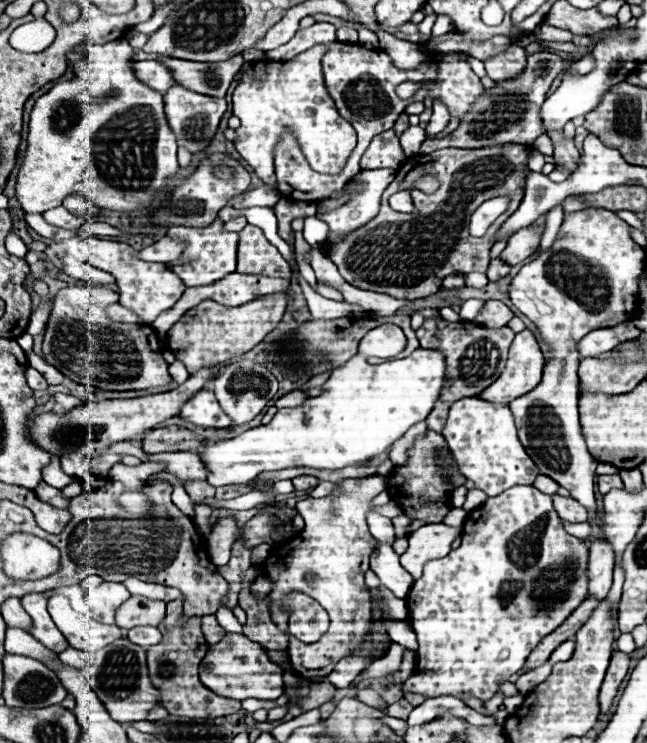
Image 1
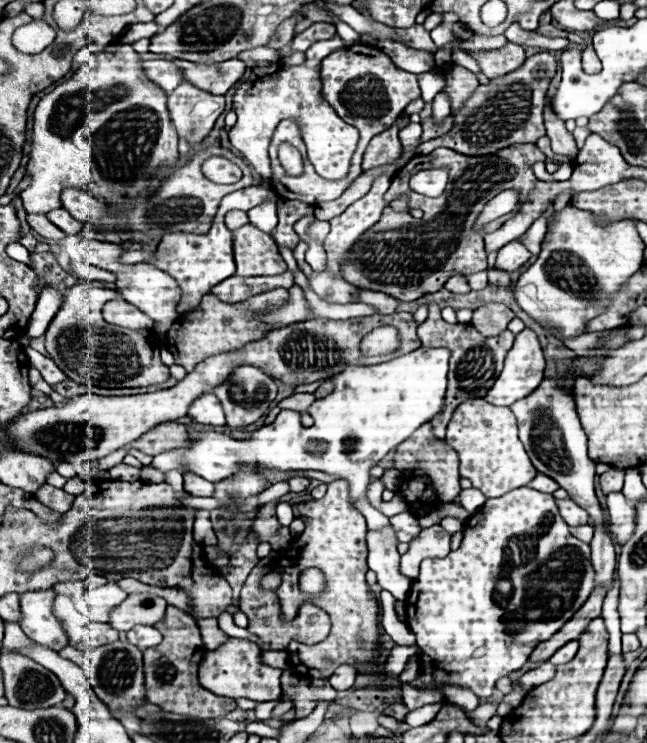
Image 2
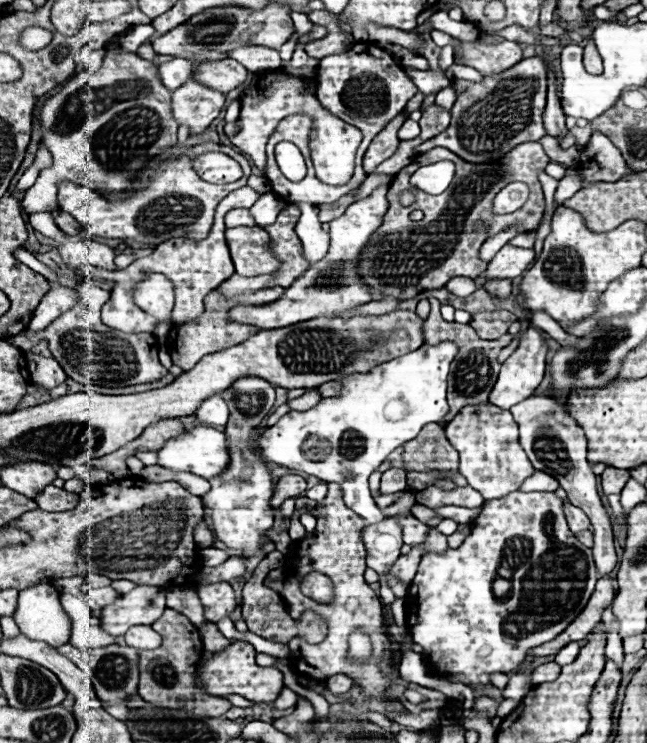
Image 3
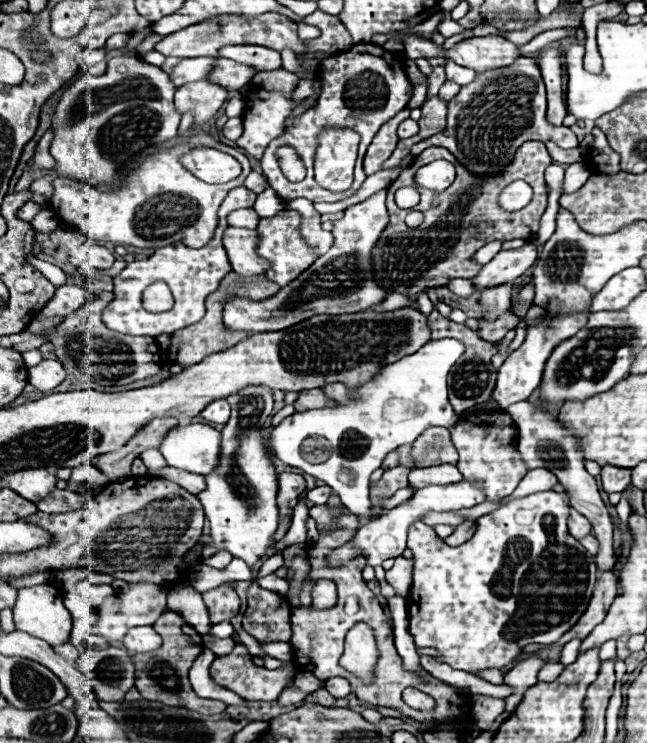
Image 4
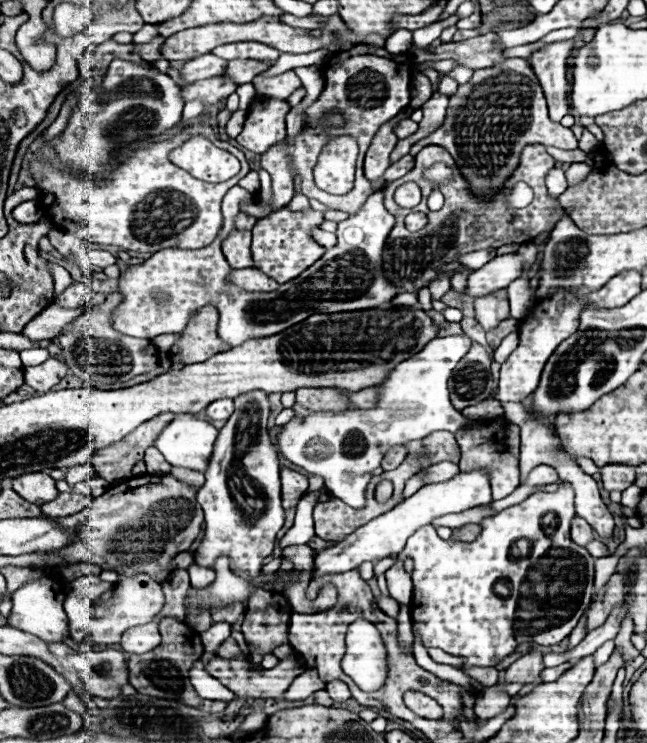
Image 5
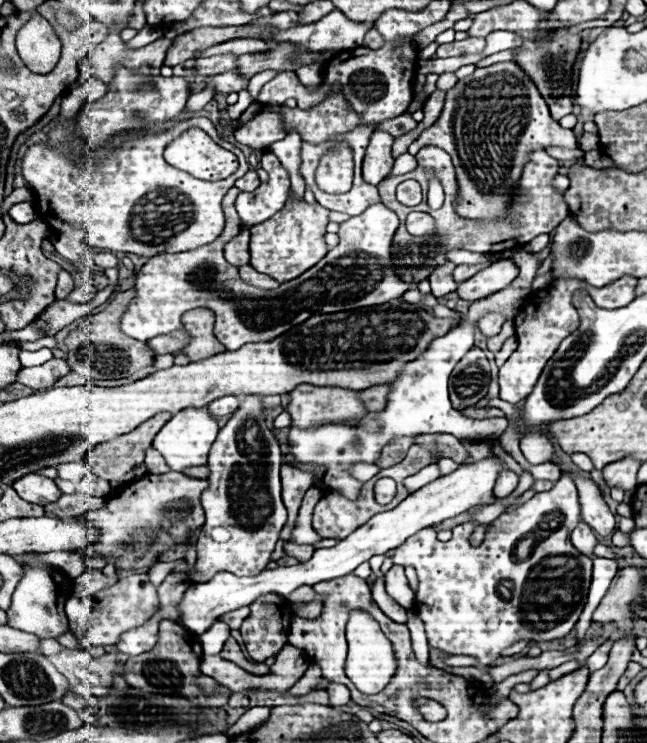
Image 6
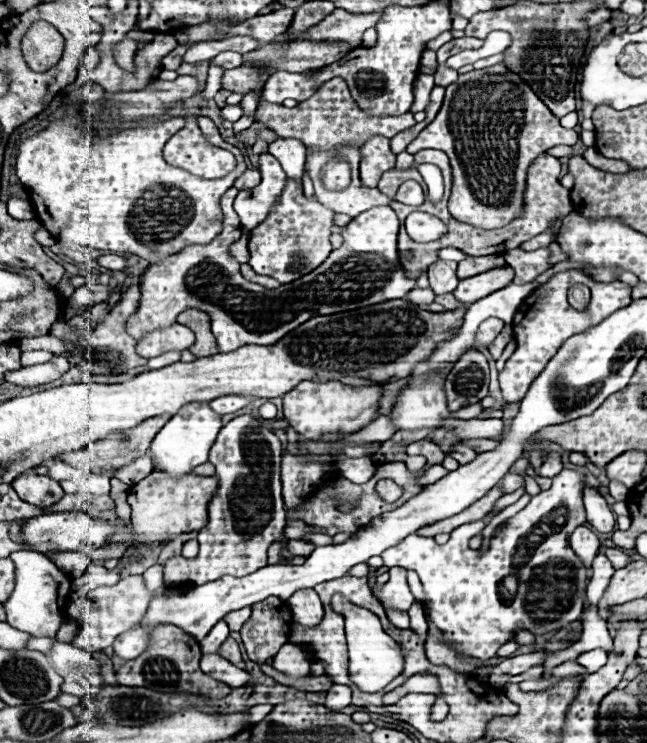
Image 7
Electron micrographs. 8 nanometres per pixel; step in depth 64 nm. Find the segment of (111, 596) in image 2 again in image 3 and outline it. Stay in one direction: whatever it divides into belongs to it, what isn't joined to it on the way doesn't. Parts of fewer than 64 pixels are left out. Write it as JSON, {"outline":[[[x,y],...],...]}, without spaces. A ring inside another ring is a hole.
{"outline":[[[82,586],[82,594],[84,594],[88,606],[92,608],[94,618],[100,618],[104,606],[108,606],[110,602],[116,602],[116,600],[120,598],[120,594],[118,594],[112,586],[104,586],[104,588],[86,588],[86,590],[84,590],[84,586]]]}

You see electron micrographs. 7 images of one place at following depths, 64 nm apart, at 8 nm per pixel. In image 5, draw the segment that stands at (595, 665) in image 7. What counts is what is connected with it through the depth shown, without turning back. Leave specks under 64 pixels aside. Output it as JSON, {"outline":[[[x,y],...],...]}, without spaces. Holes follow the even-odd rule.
{"outline":[[[604,642],[604,644],[594,652],[594,662],[596,662],[596,666],[604,664],[604,662],[610,658],[612,652],[614,652],[614,642]]]}

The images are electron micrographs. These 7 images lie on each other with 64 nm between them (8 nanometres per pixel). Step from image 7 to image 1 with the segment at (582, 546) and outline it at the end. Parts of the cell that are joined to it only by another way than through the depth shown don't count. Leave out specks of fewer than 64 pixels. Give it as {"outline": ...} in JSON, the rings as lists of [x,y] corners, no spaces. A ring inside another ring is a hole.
{"outline":[[[554,494],[552,500],[554,500],[554,508],[562,520],[568,520],[568,522],[586,522],[588,520],[588,512],[582,504],[578,504],[578,500],[558,496],[558,494]]]}

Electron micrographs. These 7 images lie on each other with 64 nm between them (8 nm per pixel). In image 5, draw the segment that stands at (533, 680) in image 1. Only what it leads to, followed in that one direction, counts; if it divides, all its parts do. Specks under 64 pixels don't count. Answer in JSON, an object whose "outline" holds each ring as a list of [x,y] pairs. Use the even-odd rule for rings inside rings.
{"outline":[[[566,662],[566,664],[562,664],[562,666],[556,666],[556,668],[544,668],[542,670],[542,680],[544,682],[554,682],[556,678],[560,678],[568,668],[572,668],[572,662]]]}

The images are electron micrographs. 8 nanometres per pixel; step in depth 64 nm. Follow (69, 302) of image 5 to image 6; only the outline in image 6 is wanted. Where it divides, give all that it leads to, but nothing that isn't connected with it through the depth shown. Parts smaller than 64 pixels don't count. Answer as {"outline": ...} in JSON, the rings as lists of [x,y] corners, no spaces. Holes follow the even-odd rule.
{"outline":[[[80,284],[80,286],[74,286],[74,290],[66,296],[66,300],[72,302],[72,304],[86,304],[86,302],[90,302],[96,296],[96,292],[98,290],[94,286]]]}

